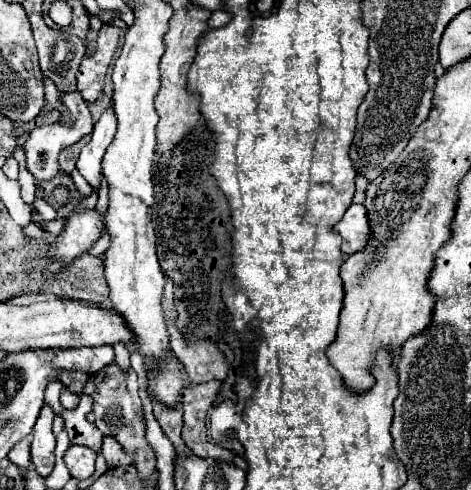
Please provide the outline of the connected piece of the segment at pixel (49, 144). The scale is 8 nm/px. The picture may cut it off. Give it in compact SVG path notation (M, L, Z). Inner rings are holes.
M58 89L58 93L60 93L60 103L62 103L62 105L70 111L70 115L72 115L72 121L68 121L68 123L56 121L56 123L50 123L50 125L42 125L42 127L30 131L26 143L22 145L22 149L24 149L24 153L26 153L26 169L28 169L28 171L34 175L34 179L36 179L36 199L42 197L42 193L38 191L40 183L50 181L50 179L54 179L56 175L64 173L64 171L60 169L60 165L58 165L58 155L60 155L60 151L66 149L66 147L70 147L70 145L74 145L74 143L80 141L84 135L92 133L92 127L94 127L94 125L92 125L92 115L90 115L88 103L80 97L78 91L70 91L70 93L68 93L68 91Z

